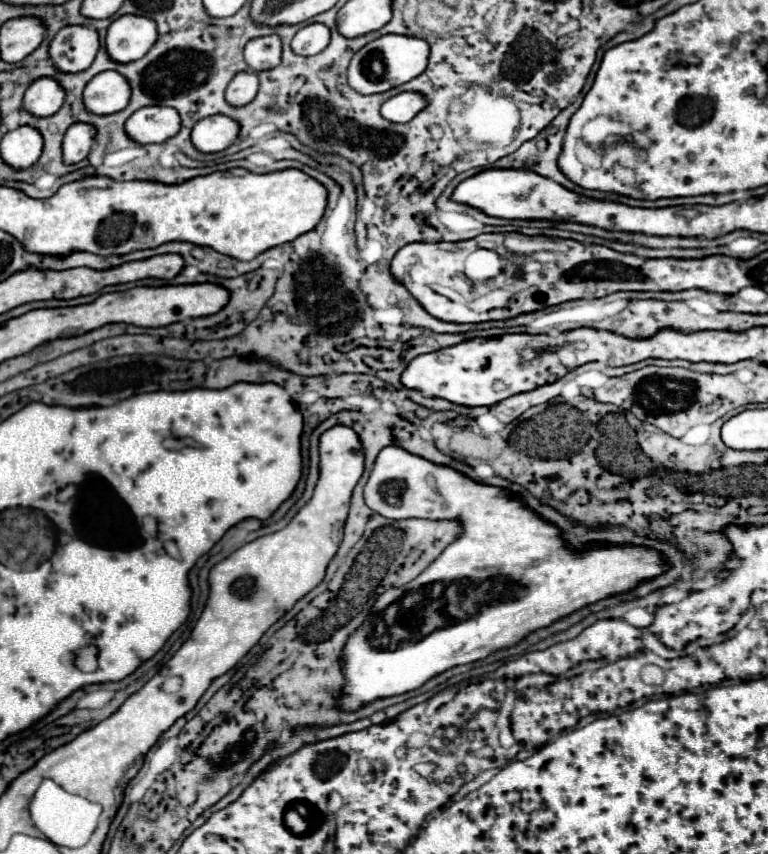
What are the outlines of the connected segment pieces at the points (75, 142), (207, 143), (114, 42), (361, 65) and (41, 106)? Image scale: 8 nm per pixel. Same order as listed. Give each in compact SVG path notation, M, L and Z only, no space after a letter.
M76 123L72 125L66 135L64 135L64 143L62 143L62 151L64 151L64 163L78 163L82 161L96 139L96 127L88 125L88 123Z
M212 115L198 121L192 129L192 143L202 153L216 153L230 147L240 133L240 125L232 117Z
M122 15L112 21L106 35L106 49L114 61L130 63L144 57L158 39L156 21L142 15Z
M394 33L382 35L370 41L368 45L364 45L352 57L350 67L348 67L348 83L352 89L364 95L382 93L418 77L426 69L428 57L430 57L430 45L424 39L408 37L408 35L394 35Z
M40 77L28 87L22 107L36 117L48 117L54 115L62 107L62 103L64 89L60 89L60 85L56 85L56 81L52 81L50 77Z

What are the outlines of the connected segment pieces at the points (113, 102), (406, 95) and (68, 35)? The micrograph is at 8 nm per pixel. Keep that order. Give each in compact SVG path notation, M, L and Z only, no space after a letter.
M116 71L98 73L84 89L84 105L96 115L110 115L122 111L130 101L128 79Z
M404 91L394 95L382 105L382 115L392 123L408 123L428 105L426 97L416 91Z
M66 25L50 43L50 57L64 73L78 73L92 65L100 47L96 29L86 25Z

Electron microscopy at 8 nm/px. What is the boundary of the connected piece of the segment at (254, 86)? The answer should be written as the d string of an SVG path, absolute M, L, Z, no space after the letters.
M244 71L244 73L236 73L236 77L228 83L226 89L226 101L230 105L246 105L254 99L258 91L258 75L252 71Z

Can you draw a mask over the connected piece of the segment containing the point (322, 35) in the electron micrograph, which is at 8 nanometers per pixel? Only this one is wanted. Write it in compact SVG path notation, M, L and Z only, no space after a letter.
M310 23L302 27L292 39L292 51L298 55L316 55L330 41L330 29L322 23Z

